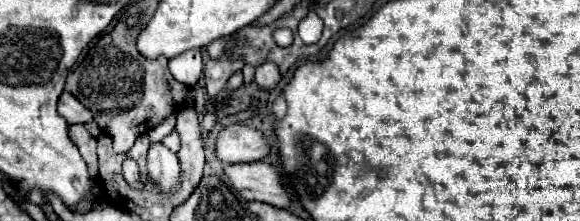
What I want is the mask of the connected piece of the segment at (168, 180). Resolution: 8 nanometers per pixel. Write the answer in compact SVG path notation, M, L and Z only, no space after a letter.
M155 142L149 146L149 158L147 158L149 178L157 186L161 186L163 192L171 192L181 182L181 170L177 162L177 154L173 154L167 146L161 142Z

